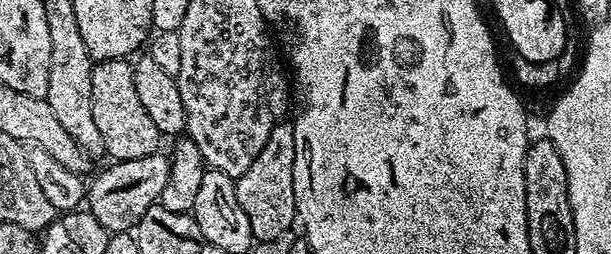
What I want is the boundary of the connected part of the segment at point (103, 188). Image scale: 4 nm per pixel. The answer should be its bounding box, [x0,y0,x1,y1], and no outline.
[86,151,170,234]

